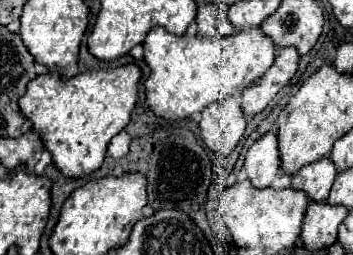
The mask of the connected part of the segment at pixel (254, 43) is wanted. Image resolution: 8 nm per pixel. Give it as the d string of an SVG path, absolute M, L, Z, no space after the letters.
M154 26L146 40L144 40L144 60L150 66L150 76L144 82L146 86L146 104L154 110L154 114L166 118L166 120L180 120L188 118L196 112L202 112L206 106L214 102L222 102L228 96L244 90L248 84L252 84L258 76L262 76L272 64L274 64L274 42L266 38L262 28L254 30L238 30L236 34L230 34L226 38L202 38L202 36L174 36L166 32L164 28Z

